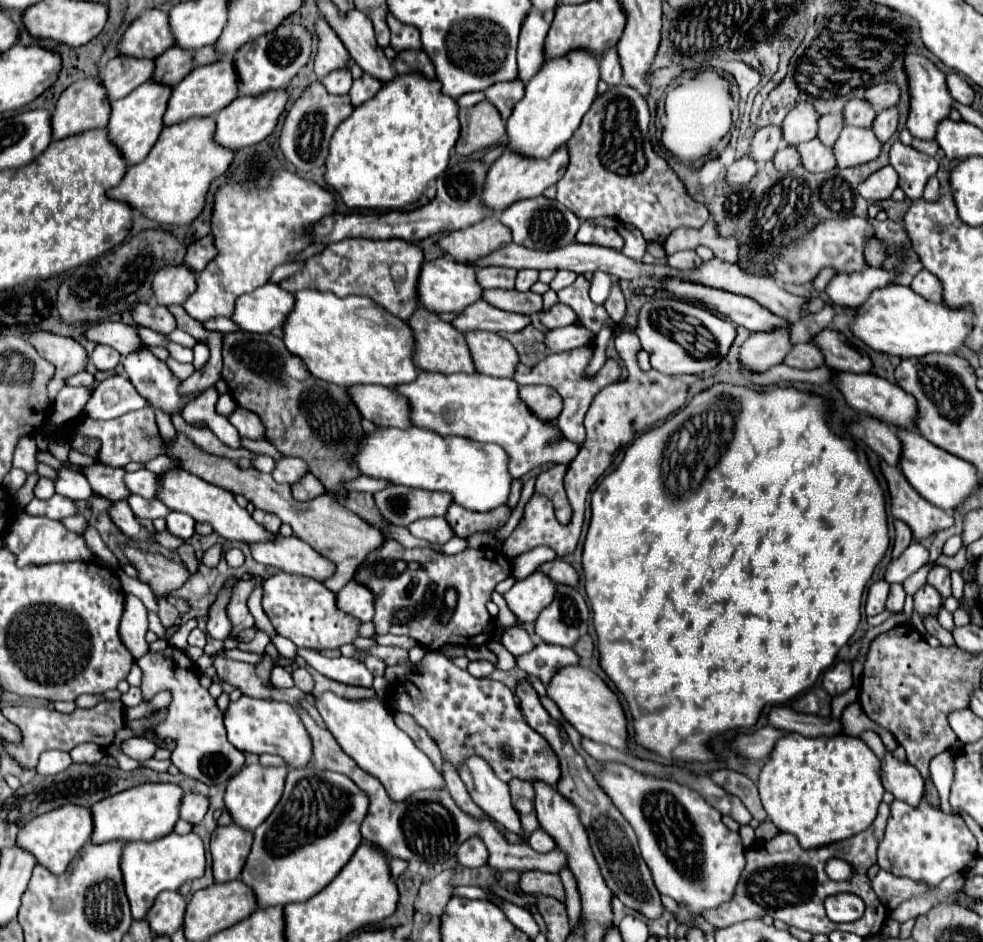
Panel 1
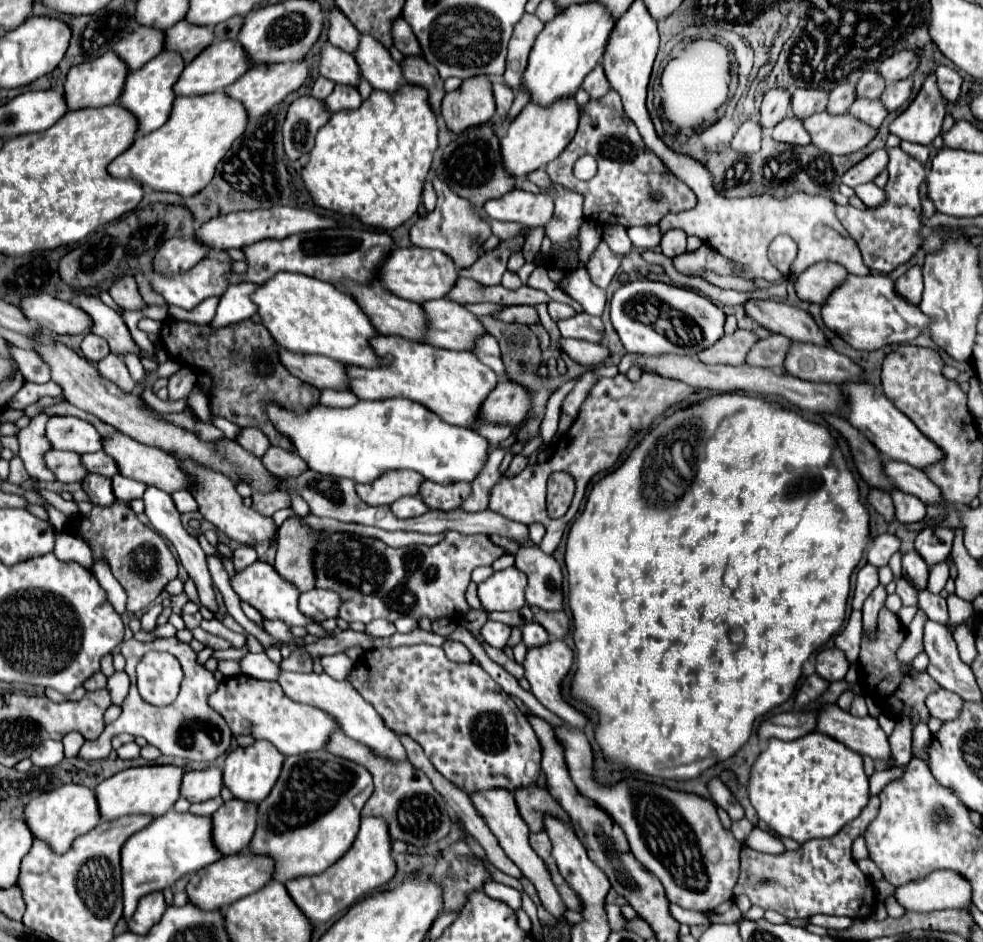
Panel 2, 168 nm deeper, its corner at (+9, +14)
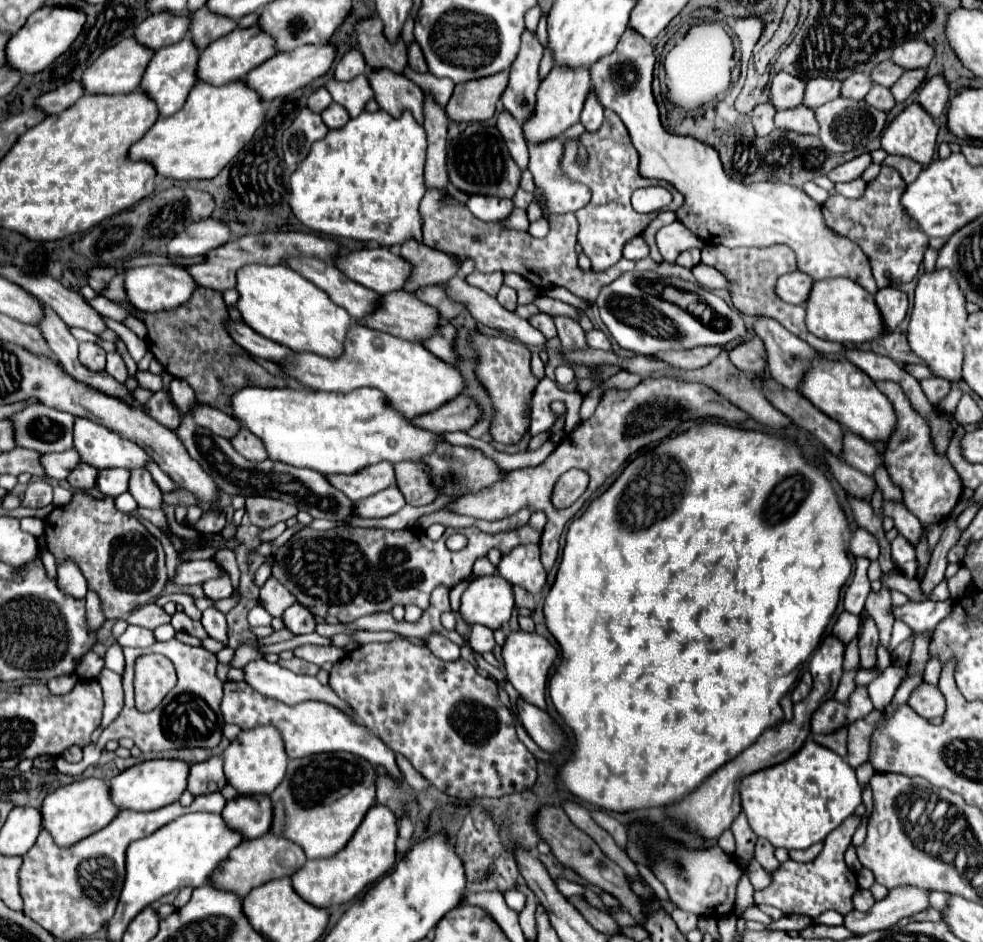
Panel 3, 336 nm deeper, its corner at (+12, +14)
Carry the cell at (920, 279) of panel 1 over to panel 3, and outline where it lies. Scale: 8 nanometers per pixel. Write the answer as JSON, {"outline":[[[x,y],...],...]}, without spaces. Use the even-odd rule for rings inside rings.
{"outline":[[[886,287],[876,293],[876,305],[882,315],[882,323],[884,323],[886,333],[892,333],[906,317],[908,297],[906,297],[906,293],[898,291],[896,287]]]}

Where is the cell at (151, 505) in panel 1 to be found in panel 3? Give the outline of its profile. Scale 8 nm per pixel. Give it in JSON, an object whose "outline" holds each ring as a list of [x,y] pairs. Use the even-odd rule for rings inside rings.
{"outline":[[[100,469],[98,471],[98,477],[96,477],[96,489],[102,493],[102,495],[108,495],[108,497],[116,497],[126,489],[126,481],[128,481],[130,473],[128,469]]]}

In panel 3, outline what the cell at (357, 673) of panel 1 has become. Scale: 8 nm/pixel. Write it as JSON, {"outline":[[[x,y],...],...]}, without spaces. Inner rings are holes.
{"outline":[[[256,605],[256,607],[252,607],[252,609],[248,611],[248,623],[250,623],[252,627],[270,625],[270,621],[272,621],[272,617],[270,617],[260,605]]]}

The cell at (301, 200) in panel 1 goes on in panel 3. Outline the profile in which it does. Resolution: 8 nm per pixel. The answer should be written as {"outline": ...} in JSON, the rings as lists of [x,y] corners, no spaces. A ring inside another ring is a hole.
{"outline":[[[146,265],[146,267],[134,267],[124,273],[124,289],[128,295],[128,301],[138,311],[166,311],[174,309],[174,305],[182,305],[186,297],[190,297],[190,289],[194,289],[194,279],[190,273],[186,273],[180,267],[170,265]]]}

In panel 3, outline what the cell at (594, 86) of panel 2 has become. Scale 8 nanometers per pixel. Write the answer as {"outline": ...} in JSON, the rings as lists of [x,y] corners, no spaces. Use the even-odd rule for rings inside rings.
{"outline":[[[590,93],[586,99],[586,105],[580,113],[580,123],[584,125],[586,131],[594,133],[600,129],[602,121],[604,121],[604,109],[598,105],[598,101],[594,101],[594,93]]]}

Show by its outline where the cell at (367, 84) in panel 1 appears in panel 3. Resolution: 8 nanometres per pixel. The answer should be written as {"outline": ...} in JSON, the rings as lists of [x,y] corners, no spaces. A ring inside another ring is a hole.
{"outline":[[[330,105],[324,113],[322,113],[322,121],[326,123],[328,129],[342,129],[348,123],[348,113],[344,109],[340,109],[340,105]]]}

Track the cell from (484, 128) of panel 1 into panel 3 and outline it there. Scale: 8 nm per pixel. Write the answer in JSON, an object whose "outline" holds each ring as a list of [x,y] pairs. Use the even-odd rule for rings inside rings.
{"outline":[[[502,71],[494,77],[462,83],[454,89],[446,113],[454,121],[488,121],[494,111],[500,95],[508,87],[508,71]]]}

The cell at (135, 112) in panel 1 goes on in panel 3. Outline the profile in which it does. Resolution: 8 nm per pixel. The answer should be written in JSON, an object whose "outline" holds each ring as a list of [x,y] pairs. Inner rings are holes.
{"outline":[[[184,37],[182,41],[178,41],[174,45],[166,45],[154,53],[152,61],[148,63],[148,69],[144,73],[140,87],[154,99],[162,117],[168,117],[182,109],[190,89],[198,81],[198,75],[196,75],[198,57],[200,57],[200,49],[194,45],[194,41],[190,37]]]}

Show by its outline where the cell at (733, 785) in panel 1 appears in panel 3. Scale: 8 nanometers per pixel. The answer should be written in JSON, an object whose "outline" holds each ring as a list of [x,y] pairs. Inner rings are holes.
{"outline":[[[758,839],[758,843],[756,843],[754,857],[756,857],[756,861],[762,865],[762,869],[764,869],[766,873],[770,873],[770,875],[780,867],[780,863],[778,863],[776,857],[774,857],[774,847],[772,847],[772,845],[766,845],[766,841],[762,841],[762,839]]]}

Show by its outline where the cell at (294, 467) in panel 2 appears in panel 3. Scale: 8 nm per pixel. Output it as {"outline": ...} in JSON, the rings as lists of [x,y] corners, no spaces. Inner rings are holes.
{"outline":[[[240,429],[232,439],[230,439],[232,447],[246,459],[250,461],[262,461],[266,459],[266,451],[262,449],[262,443],[258,441],[258,437],[246,433],[246,429]]]}

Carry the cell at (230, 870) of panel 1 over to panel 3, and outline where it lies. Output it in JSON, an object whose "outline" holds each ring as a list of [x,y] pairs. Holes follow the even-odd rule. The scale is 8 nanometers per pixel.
{"outline":[[[238,795],[236,799],[226,803],[222,817],[232,829],[242,831],[246,839],[256,839],[266,835],[272,827],[272,801],[268,795],[262,797]]]}

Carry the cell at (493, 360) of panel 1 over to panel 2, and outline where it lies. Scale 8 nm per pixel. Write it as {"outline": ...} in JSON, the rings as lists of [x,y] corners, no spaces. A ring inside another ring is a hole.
{"outline":[[[437,299],[423,303],[423,309],[429,317],[429,345],[437,345],[453,351],[471,351],[477,345],[477,339],[487,331],[479,317],[469,313],[463,305],[451,299]]]}

